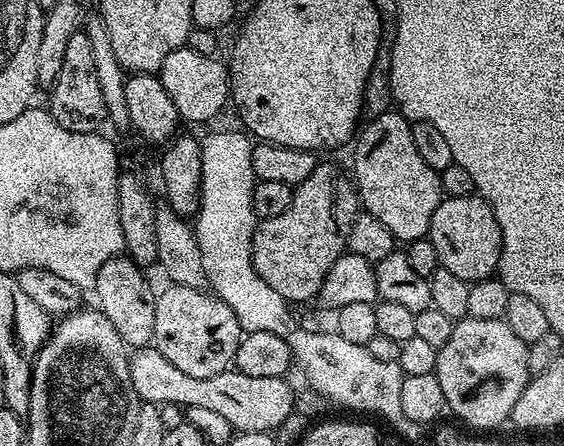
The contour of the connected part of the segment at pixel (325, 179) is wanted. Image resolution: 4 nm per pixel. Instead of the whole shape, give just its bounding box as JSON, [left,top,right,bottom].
[251,161,361,304]

